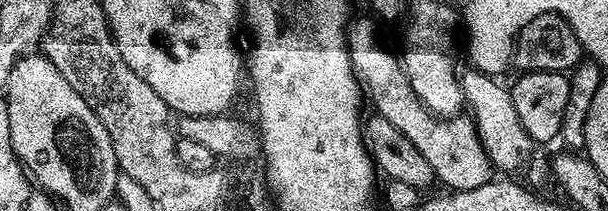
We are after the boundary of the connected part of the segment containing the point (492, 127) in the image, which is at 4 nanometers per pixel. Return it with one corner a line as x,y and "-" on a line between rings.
468,68
465,74
459,75
460,86
464,90
464,101
467,109
470,111
470,117
476,123
476,131
482,140
482,148
486,148
486,156
492,162
493,167
497,171
500,170
520,170
528,162
528,157
532,154
534,143
532,138
526,132
526,128
522,128
522,124
518,120
518,112
514,112
514,100
512,99
512,91
507,85
503,86
500,80
493,75
482,74
475,68

